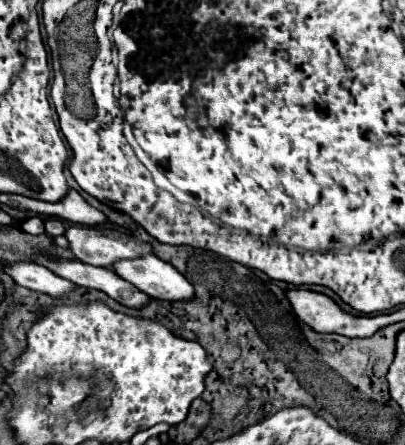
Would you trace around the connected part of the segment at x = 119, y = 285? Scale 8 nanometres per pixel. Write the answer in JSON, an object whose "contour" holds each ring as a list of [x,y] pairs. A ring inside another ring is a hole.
{"contour":[[[40,255],[36,261],[44,267],[48,267],[48,269],[54,269],[54,273],[58,273],[60,277],[72,281],[78,287],[104,291],[108,297],[122,303],[124,307],[142,309],[152,301],[152,297],[148,297],[146,293],[142,293],[140,289],[136,289],[128,281],[120,279],[110,269],[84,265],[80,261],[54,261],[50,255]]]}

